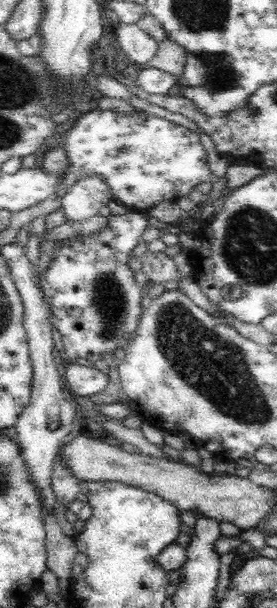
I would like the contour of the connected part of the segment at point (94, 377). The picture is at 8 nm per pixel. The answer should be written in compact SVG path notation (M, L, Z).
M70 359L64 361L64 381L73 396L92 396L102 392L109 381L109 376L99 369L73 364Z

